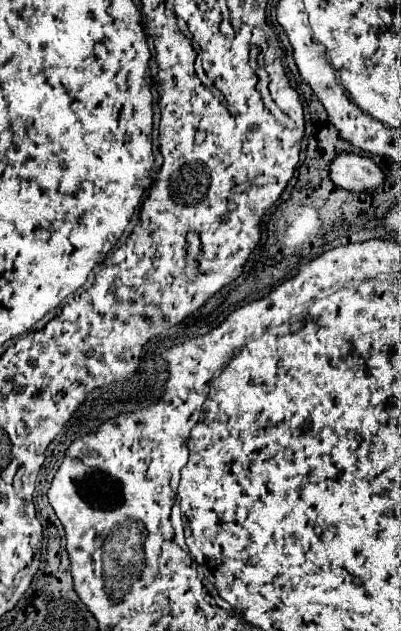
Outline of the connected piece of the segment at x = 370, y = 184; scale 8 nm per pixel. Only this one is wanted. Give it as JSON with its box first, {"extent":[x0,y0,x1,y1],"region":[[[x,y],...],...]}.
{"extent":[329,153,385,191],"region":[[[353,153],[337,155],[335,161],[329,165],[329,173],[333,183],[347,191],[379,189],[385,183],[385,175],[373,163],[373,159]]]}

